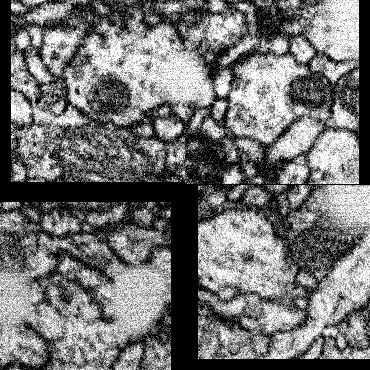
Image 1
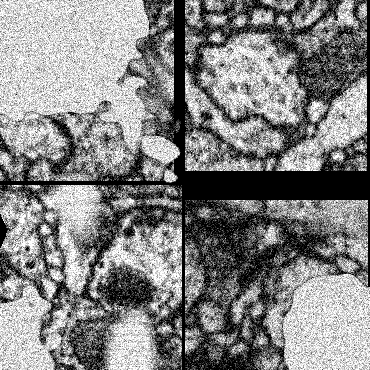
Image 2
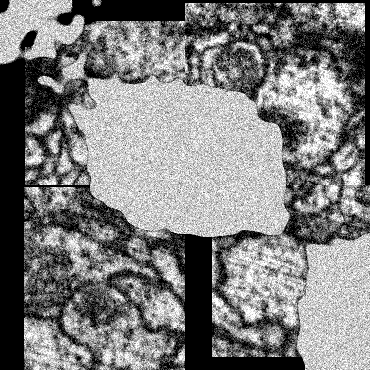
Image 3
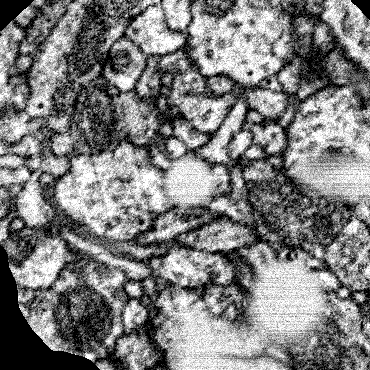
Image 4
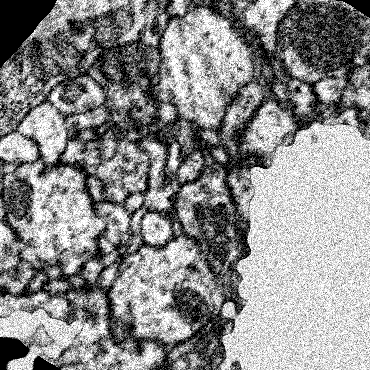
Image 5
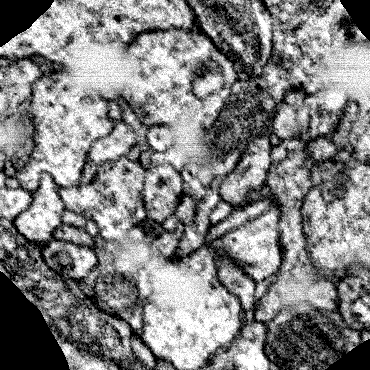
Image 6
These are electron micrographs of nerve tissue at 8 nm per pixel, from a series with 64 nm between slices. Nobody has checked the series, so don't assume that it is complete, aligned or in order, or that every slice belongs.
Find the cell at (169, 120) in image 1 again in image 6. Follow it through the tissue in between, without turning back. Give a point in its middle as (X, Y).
(161, 138)

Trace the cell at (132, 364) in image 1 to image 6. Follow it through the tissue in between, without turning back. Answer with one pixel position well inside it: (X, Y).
(323, 294)

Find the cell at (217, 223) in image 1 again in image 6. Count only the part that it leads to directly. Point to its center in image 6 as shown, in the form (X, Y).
(190, 316)

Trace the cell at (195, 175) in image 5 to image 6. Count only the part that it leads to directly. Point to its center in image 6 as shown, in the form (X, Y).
(189, 208)

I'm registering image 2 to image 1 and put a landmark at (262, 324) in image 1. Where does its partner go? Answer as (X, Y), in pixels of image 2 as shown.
(270, 146)

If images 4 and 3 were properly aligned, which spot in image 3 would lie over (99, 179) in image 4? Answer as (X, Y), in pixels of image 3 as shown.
(297, 290)

